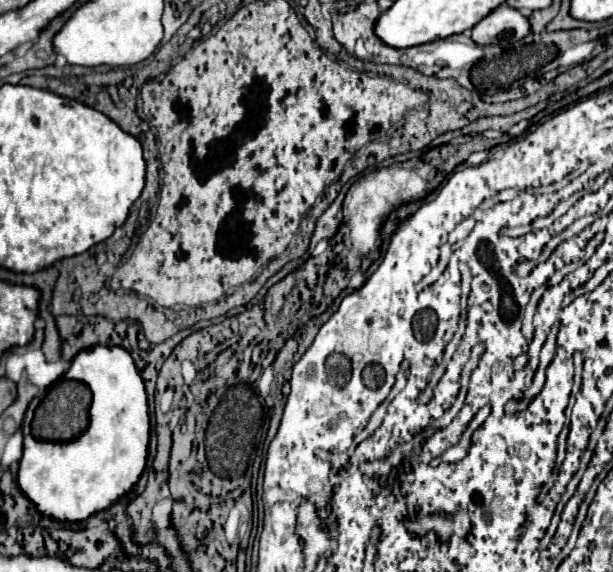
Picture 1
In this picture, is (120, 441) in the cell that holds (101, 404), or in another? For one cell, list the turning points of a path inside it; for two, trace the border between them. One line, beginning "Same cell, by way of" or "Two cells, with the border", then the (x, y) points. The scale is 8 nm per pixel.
Same cell, by way of (104, 423)

